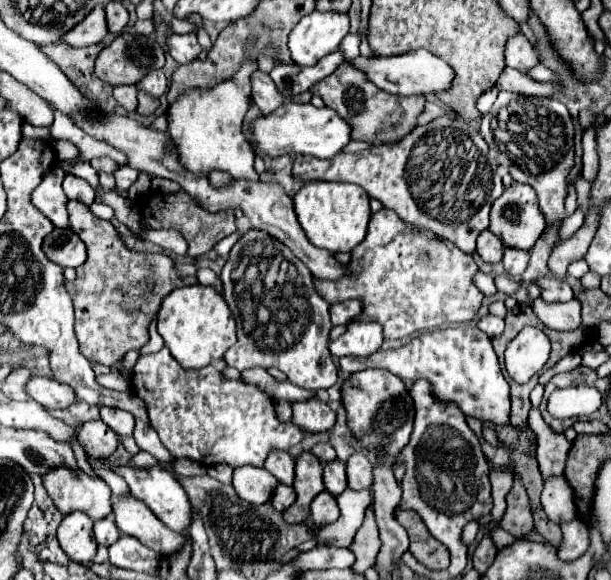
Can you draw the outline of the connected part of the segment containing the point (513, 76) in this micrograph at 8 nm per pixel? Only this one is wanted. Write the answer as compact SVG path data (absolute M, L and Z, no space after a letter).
M511 68L503 70L495 86L499 90L509 90L509 92L525 94L525 96L553 96L561 88L559 84L553 84L553 82L537 82L531 76L521 74L519 70L511 70Z

